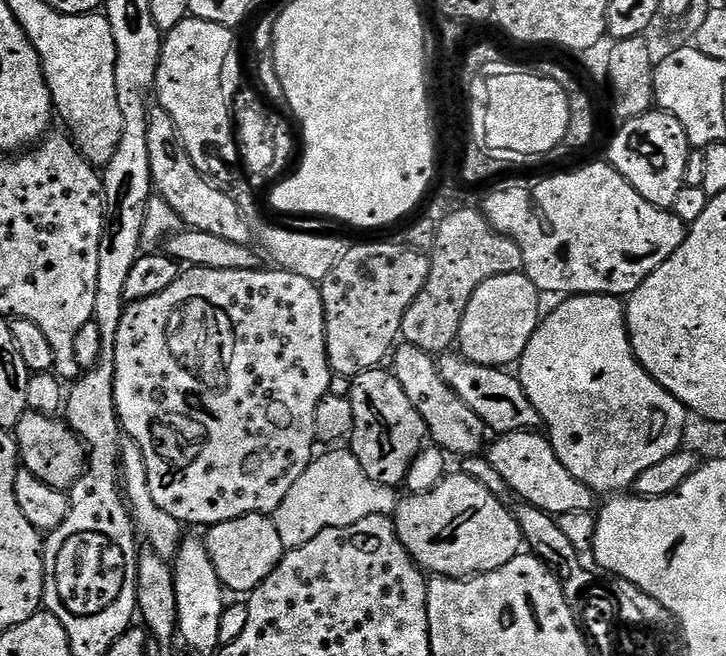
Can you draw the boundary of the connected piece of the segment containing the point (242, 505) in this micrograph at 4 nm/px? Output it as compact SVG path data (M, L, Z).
M193 268L181 271L180 276L170 286L166 286L166 290L162 290L162 294L154 294L145 300L137 300L129 303L124 310L122 318L122 326L118 326L118 334L116 335L116 381L114 382L114 402L116 403L116 414L120 418L120 426L123 431L138 444L138 449L142 452L142 458L145 460L146 474L149 476L149 486L154 501L166 511L173 515L176 520L184 526L189 524L204 524L203 526L211 526L213 524L221 524L222 522L230 522L234 518L242 518L246 514L258 514L263 512L271 514L282 502L282 498L286 498L286 494L290 494L290 486L294 486L294 482L298 482L298 478L302 478L302 474L312 465L314 459L314 451L312 447L317 447L318 441L315 432L315 411L318 410L319 403L322 402L330 389L332 380L334 381L334 373L332 367L328 364L328 355L326 354L326 338L324 337L324 307L322 306L322 294L318 287L317 281L302 278L302 274L294 274L283 270L271 270L272 272L264 272L260 268L251 268L250 270L210 270L209 268Z

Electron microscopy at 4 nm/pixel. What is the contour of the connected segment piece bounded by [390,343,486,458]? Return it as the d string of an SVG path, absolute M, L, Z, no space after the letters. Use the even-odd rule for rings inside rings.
M401 343L391 353L390 371L398 378L402 390L406 390L406 398L414 405L414 410L422 414L422 422L428 427L428 436L431 443L449 457L478 456L485 451L486 429L482 418L450 390L450 386L442 378L439 363L434 359L433 353L426 350L418 350L418 346ZM392 364L392 365L391 365ZM452 455L452 456L451 456Z

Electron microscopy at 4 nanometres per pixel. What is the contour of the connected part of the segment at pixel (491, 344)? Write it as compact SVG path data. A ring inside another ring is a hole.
M523 271L498 274L482 282L482 286L474 290L474 298L470 298L470 306L466 306L466 314L462 318L459 355L465 360L491 368L507 369L515 365L526 350L534 330L542 323L540 300L542 294Z

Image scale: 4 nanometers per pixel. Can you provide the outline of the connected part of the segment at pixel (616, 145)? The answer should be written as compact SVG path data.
M651 110L640 117L625 120L619 125L616 137L608 148L607 163L614 171L622 174L646 202L655 208L671 209L674 198L685 188L687 162L690 145L686 138L686 130L682 130L682 122L668 112Z

